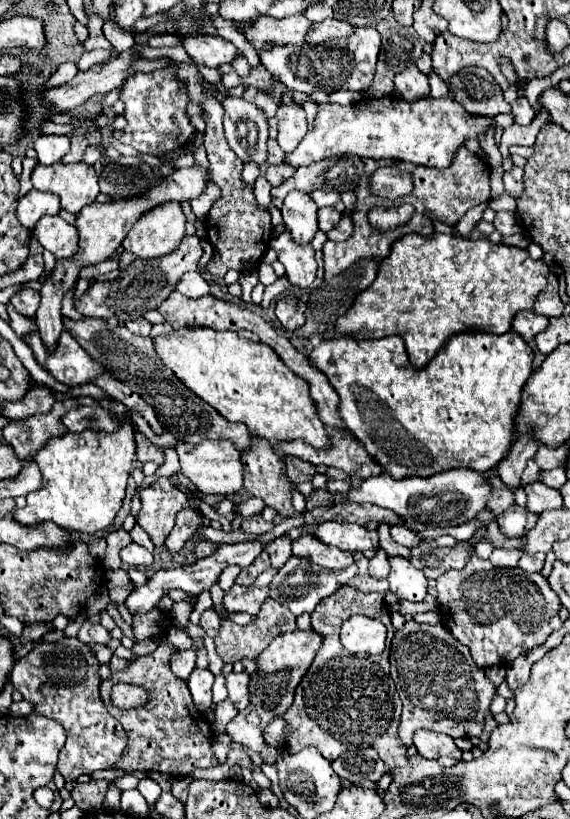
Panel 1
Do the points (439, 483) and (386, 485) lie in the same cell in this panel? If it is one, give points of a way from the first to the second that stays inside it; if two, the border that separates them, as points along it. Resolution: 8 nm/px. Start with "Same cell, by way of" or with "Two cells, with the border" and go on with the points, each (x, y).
Same cell, by way of (413, 487)

